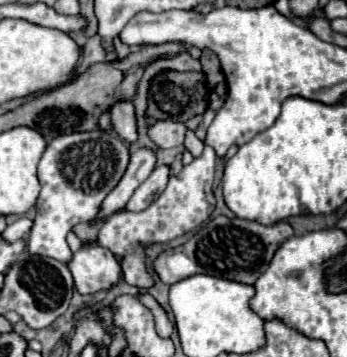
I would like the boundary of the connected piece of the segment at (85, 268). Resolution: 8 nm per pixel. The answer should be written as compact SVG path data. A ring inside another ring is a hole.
M88 242L78 252L74 252L68 268L80 294L92 294L110 288L118 284L122 276L122 268L116 262L114 254L96 242Z

